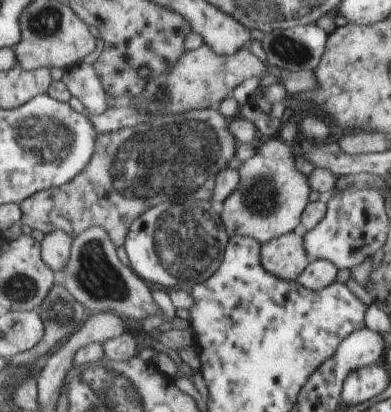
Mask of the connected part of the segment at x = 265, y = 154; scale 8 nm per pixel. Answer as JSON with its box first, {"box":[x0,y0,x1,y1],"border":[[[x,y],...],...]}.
{"box":[220,138,312,244],"border":[[[270,138],[256,148],[255,154],[241,163],[238,168],[238,174],[241,176],[241,185],[237,190],[223,202],[223,210],[220,213],[230,238],[234,235],[251,236],[260,244],[273,241],[275,238],[281,238],[285,233],[293,232],[293,229],[302,221],[301,213],[305,213],[307,205],[307,189],[311,193],[312,187],[307,187],[307,177],[301,175],[301,170],[295,167],[295,157],[293,149],[287,145],[287,142],[280,138]]]}

